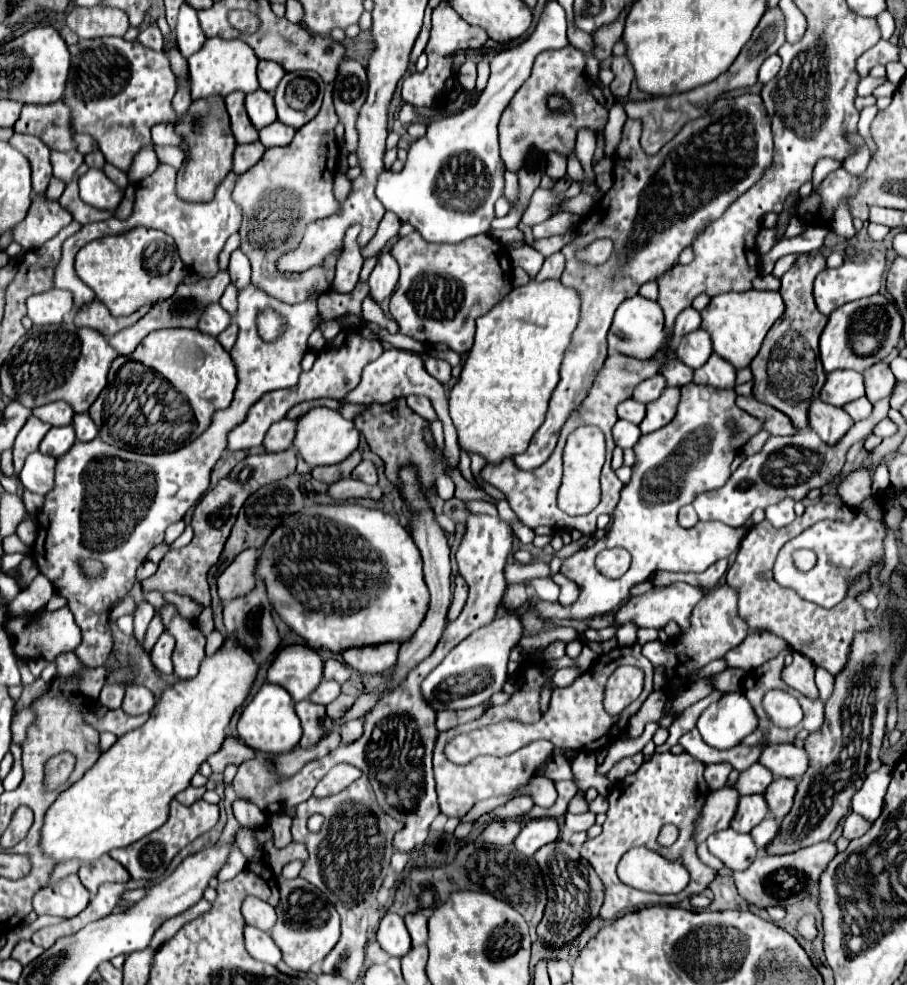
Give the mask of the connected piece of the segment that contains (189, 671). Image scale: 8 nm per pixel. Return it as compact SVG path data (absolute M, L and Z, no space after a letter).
M165 604L159 610L159 618L165 624L165 632L175 638L173 666L179 678L193 678L199 672L199 664L205 658L205 636L193 620L181 618L173 604Z

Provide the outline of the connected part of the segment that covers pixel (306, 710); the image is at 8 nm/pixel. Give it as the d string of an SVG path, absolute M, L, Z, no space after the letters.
M301 700L295 704L295 712L303 728L303 738L299 746L311 746L311 742L317 742L331 728L331 720L327 718L325 706L321 704L313 704L311 700Z

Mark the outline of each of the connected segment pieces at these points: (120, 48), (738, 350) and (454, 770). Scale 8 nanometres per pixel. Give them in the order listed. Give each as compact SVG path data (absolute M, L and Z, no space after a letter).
M93 38L93 40L79 40L77 44L69 46L71 52L71 70L69 82L65 86L63 102L71 108L71 130L89 134L99 150L103 152L105 160L117 166L119 170L127 172L131 166L133 156L145 148L153 146L151 140L151 126L159 122L175 122L177 114L171 106L171 98L177 90L177 78L169 66L169 58L163 52L149 50L141 46L137 40L127 42L123 38Z
M749 290L749 292L727 292L717 294L711 298L705 310L701 310L701 328L711 334L713 352L721 358L731 362L737 370L747 368L751 360L757 356L761 342L769 328L775 324L777 318L785 312L785 304L779 292L763 292L763 290Z
M449 730L449 732L439 734L437 744L435 744L435 752L433 752L433 770L435 770L441 812L447 816L457 816L457 818L463 818L479 800L491 798L495 794L511 794L517 786L527 784L531 780L531 776L535 776L535 770L539 768L539 764L543 764L553 750L553 744L549 740L537 740L537 742L523 746L521 750L517 750L511 756L505 756L505 758L479 756L479 758L471 760L469 764L459 766L459 764L453 764L445 758L445 744L455 734L457 734L457 730Z

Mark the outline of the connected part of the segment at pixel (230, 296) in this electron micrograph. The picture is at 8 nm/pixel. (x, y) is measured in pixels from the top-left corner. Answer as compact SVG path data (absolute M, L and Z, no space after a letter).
M227 286L225 292L223 292L223 296L221 296L221 300L219 300L219 304L221 304L231 316L235 316L235 312L237 312L237 290L235 290L233 286Z

